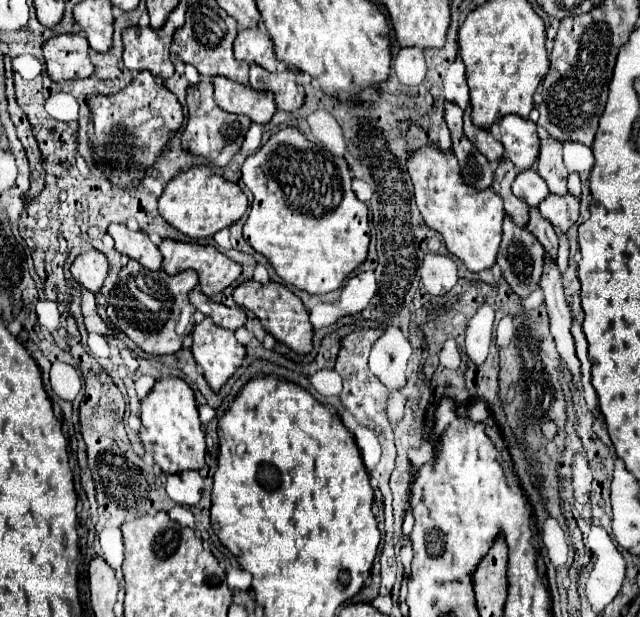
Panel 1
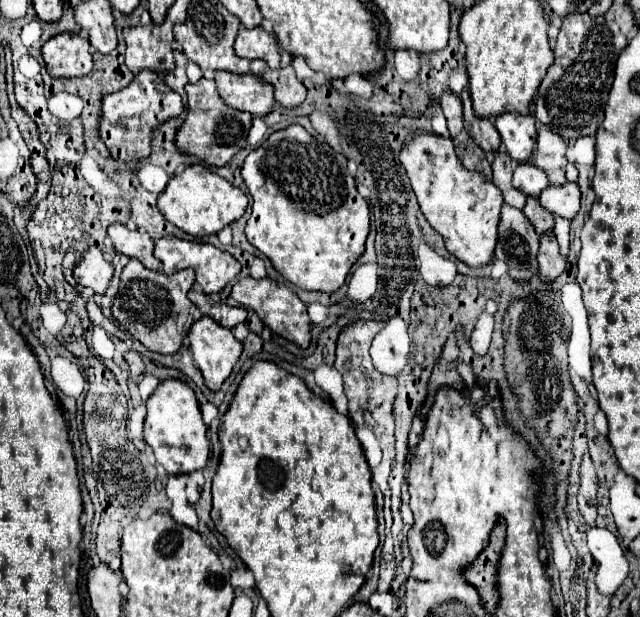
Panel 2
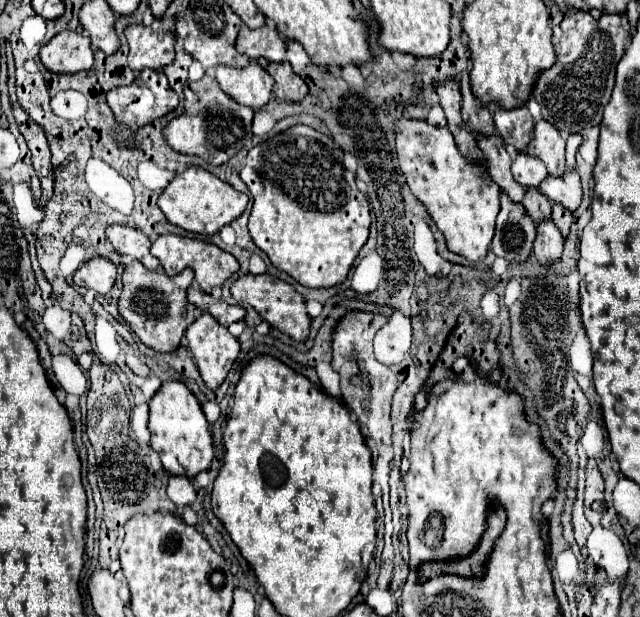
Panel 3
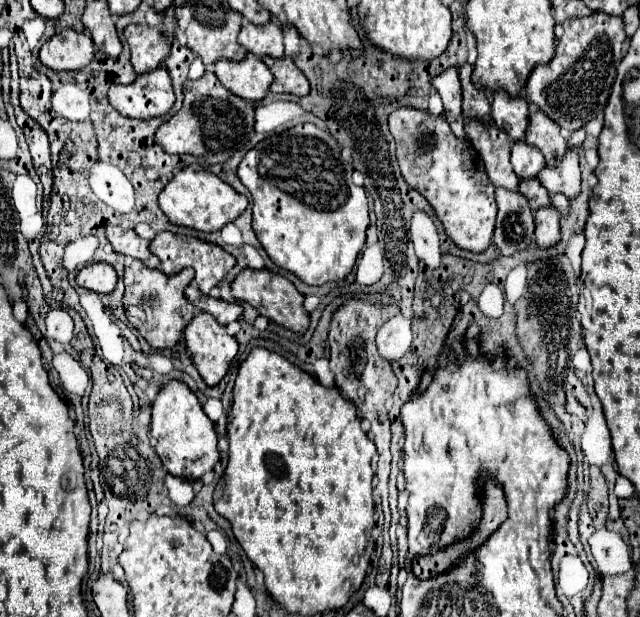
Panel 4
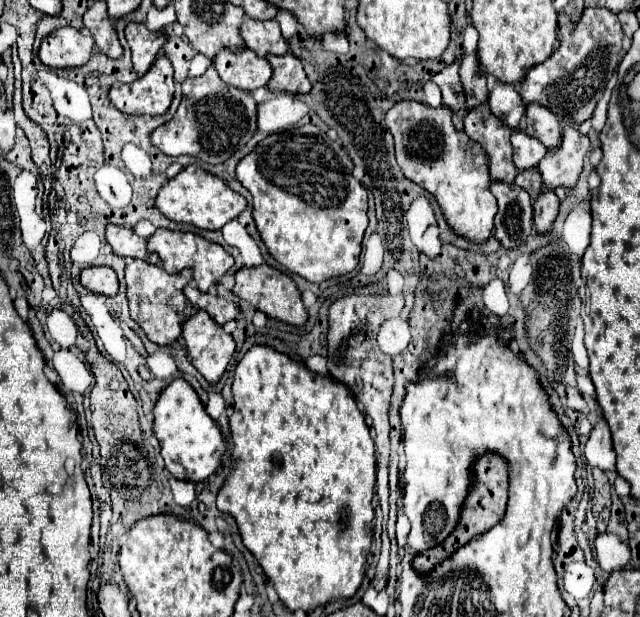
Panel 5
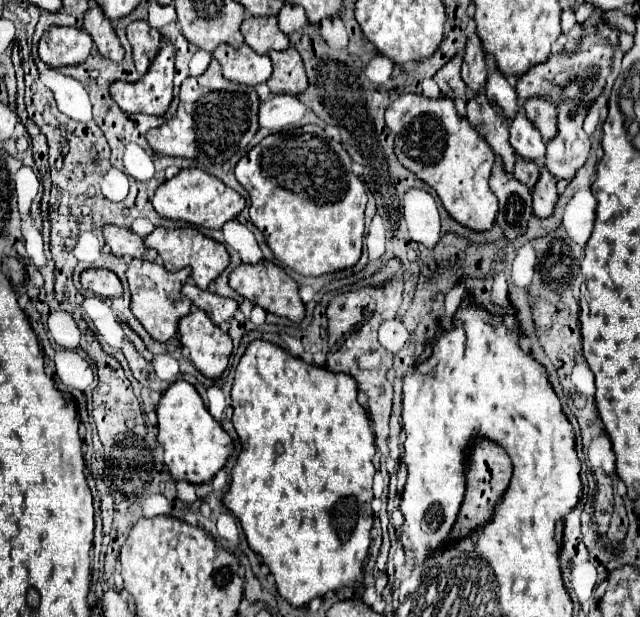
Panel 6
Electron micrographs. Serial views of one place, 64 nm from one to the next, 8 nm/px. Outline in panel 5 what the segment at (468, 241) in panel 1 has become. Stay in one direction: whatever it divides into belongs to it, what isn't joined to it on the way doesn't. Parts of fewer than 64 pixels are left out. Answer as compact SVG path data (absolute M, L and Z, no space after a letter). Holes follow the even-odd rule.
M406 100L406 102L398 102L394 104L388 114L386 114L386 126L394 136L396 142L396 160L398 166L402 168L404 176L408 180L412 180L414 184L422 186L426 192L430 192L448 226L458 234L464 236L466 240L470 240L472 244L484 244L488 242L488 238L492 236L494 230L494 216L498 212L496 206L496 198L490 192L490 174L488 174L488 156L484 154L484 150L480 148L480 144L476 144L474 140L470 140L464 132L458 132L452 126L452 112L448 108L430 108L428 104L420 104L414 100Z

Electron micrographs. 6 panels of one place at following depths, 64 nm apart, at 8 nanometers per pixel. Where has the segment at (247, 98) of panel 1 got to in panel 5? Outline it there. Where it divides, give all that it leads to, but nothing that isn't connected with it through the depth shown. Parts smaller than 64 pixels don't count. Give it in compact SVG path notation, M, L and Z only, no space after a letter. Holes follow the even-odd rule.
M222 50L216 58L214 58L214 66L218 70L218 76L240 90L252 92L260 86L266 86L270 76L272 76L272 68L268 64L266 58L256 56L252 50L242 50L242 52L230 52L230 50Z

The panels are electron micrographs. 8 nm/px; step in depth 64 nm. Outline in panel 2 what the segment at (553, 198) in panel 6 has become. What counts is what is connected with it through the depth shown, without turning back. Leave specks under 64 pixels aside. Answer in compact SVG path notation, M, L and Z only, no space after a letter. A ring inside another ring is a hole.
M544 234L540 236L540 250L538 250L538 262L540 262L540 280L546 284L552 284L562 272L564 272L564 260L558 252L556 236Z

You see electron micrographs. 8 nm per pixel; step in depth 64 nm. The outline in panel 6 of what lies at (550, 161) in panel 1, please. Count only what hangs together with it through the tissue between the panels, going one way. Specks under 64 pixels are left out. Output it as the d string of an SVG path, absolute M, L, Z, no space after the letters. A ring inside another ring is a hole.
M528 98L524 102L524 110L526 110L528 120L532 120L532 124L536 124L544 142L548 142L548 140L552 140L552 136L556 136L556 108L546 98L532 98L532 100Z

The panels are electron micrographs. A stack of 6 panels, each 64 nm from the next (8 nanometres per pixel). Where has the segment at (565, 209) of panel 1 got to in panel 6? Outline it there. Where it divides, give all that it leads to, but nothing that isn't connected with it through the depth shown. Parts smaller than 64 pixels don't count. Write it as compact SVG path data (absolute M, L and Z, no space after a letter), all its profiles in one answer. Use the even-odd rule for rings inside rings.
M566 100L558 106L558 134L548 142L544 168L556 180L572 180L590 152L590 136L582 130L586 112L584 108L576 108L576 104L580 100Z

